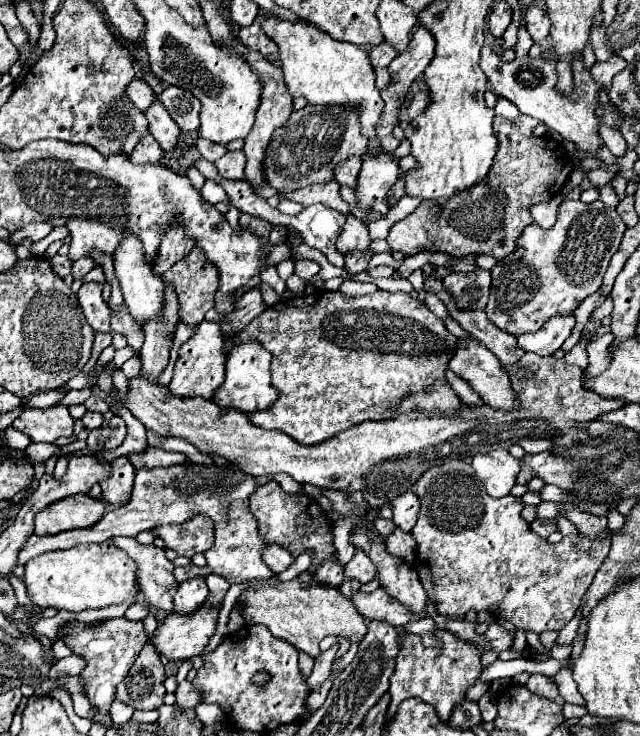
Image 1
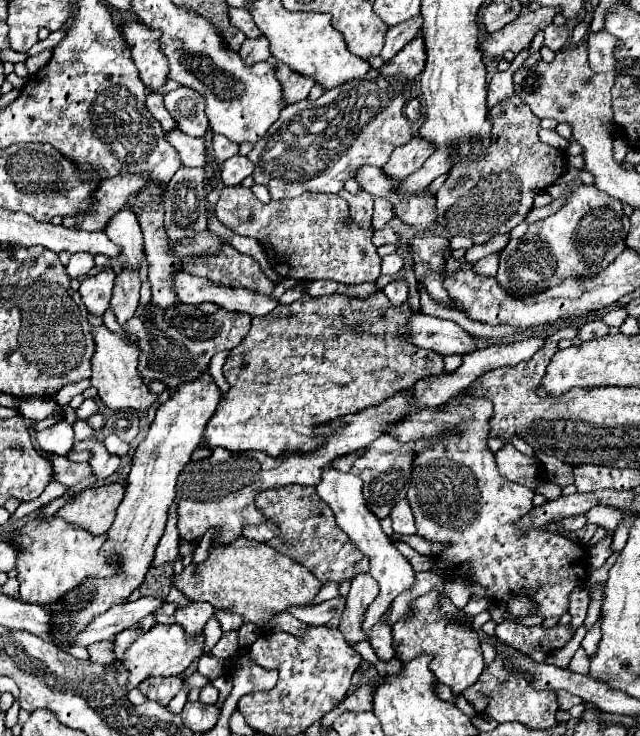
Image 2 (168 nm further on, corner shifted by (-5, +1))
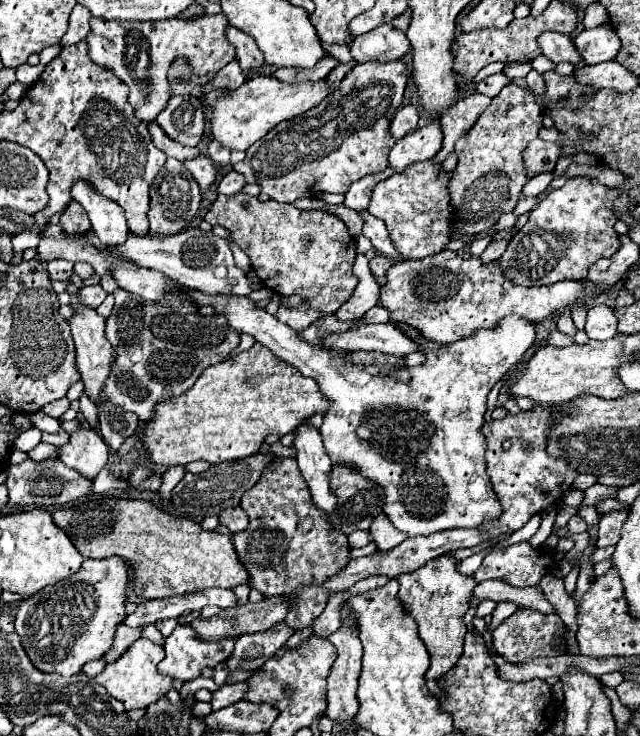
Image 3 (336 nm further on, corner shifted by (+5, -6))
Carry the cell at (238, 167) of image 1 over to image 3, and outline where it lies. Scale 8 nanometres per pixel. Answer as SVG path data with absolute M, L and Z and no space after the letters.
M230 171L218 183L218 193L222 193L222 195L236 195L236 193L242 191L244 185L246 185L244 177L240 173L236 173L236 171Z

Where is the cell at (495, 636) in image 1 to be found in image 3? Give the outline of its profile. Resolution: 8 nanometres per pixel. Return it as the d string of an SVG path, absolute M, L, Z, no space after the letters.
M518 609L498 629L492 631L494 649L508 663L522 663L522 661L532 659L532 657L554 657L558 653L550 647L550 641L556 635L556 631L560 631L562 625L564 623L562 623L562 619L556 613L544 615L544 613L534 611L534 609Z

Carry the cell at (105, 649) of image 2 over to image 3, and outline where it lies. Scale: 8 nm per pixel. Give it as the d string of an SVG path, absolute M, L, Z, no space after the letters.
M120 625L118 631L116 631L116 639L114 639L114 645L112 649L108 651L108 655L104 657L106 663L112 663L112 661L118 661L118 657L122 655L124 649L128 649L138 637L140 637L142 629L128 629L126 625Z

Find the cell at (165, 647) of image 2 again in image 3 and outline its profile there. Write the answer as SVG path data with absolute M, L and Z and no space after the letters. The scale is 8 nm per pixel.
M138 639L116 663L106 665L106 669L96 675L94 679L98 681L98 685L102 685L108 695L112 695L114 699L124 703L124 709L146 709L148 705L152 705L156 699L160 699L170 687L172 687L172 679L164 677L158 673L158 663L164 659L164 649L148 639Z

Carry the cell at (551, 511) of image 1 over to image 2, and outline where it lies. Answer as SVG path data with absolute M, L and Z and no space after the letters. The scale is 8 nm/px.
M594 506L594 510L586 512L586 518L592 524L614 530L624 516L622 516L622 510L614 510L614 508L606 508L606 506Z

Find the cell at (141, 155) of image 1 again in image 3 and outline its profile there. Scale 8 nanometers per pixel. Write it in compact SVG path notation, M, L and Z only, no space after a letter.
M72 201L60 217L60 227L70 234L86 233L91 230L91 223L86 217L84 209L80 209L80 205L76 205L76 201Z

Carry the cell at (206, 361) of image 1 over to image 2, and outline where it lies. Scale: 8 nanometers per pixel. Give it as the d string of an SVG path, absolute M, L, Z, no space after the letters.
M204 370L198 378L180 384L170 400L158 406L148 436L134 452L124 500L116 510L116 520L108 530L106 544L102 546L108 558L122 558L122 570L112 578L90 578L80 588L68 592L60 602L46 606L54 614L52 622L60 628L60 638L74 638L94 616L126 602L126 598L144 582L144 576L154 558L154 548L166 526L168 508L176 498L176 478L190 460L194 448L200 444L204 426L214 414L220 398L222 394L218 384L210 372Z

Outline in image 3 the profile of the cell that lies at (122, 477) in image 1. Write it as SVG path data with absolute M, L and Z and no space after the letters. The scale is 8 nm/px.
M82 425L78 431L70 433L68 445L58 447L58 459L64 465L76 469L78 473L86 469L84 477L88 477L88 479L94 479L100 473L100 469L106 467L108 455L110 455L108 445L102 441L98 431L94 431L92 427L86 427L86 425Z

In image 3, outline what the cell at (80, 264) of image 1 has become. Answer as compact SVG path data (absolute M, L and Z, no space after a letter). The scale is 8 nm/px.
M78 179L72 185L70 193L72 193L72 199L84 207L92 223L92 231L98 235L100 241L124 243L128 239L130 235L128 223L126 223L124 211L120 209L120 205L116 205L116 201L96 193L96 189L82 179Z

